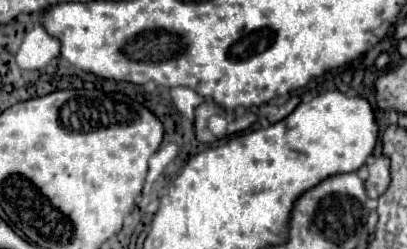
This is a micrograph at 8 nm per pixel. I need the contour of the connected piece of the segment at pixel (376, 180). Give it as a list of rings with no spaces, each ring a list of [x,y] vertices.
[[[386,156],[376,158],[370,166],[368,166],[368,180],[366,180],[366,190],[370,198],[378,198],[382,196],[388,186],[390,186],[390,160]]]

